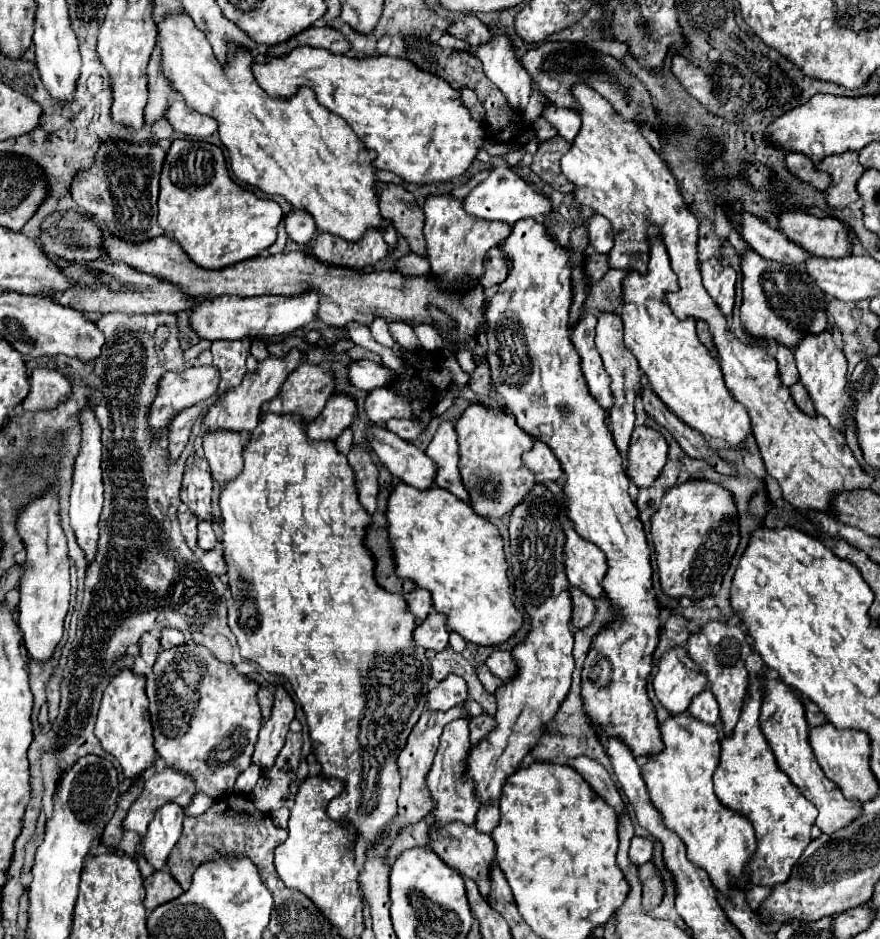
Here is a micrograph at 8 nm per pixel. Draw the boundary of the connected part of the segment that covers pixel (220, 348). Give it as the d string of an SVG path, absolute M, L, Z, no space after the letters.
M241 338L237 342L225 342L225 340L217 340L211 344L211 352L213 352L213 366L219 368L221 372L221 384L215 396L211 396L209 400L205 400L207 406L217 402L219 394L225 394L225 390L239 386L247 368L245 368L245 360L249 356L249 338Z

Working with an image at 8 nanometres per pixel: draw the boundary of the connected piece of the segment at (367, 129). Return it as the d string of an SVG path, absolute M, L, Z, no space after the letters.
M297 46L285 56L265 56L263 64L253 62L251 70L273 98L291 98L301 86L309 86L321 106L341 116L363 146L379 154L375 168L389 170L405 182L431 184L461 176L483 144L483 128L461 104L461 94L405 58L377 54L357 60L325 48Z

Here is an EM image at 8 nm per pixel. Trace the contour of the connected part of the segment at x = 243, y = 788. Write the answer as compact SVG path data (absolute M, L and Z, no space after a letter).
M251 763L250 767L237 778L233 787L234 792L249 795L255 787L259 776L261 776L261 769L254 763Z

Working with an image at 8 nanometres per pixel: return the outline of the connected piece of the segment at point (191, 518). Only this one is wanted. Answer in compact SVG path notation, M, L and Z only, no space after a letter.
M187 510L187 512L179 514L179 522L181 522L181 532L183 532L189 548L195 550L197 548L197 522L199 522L197 516Z

